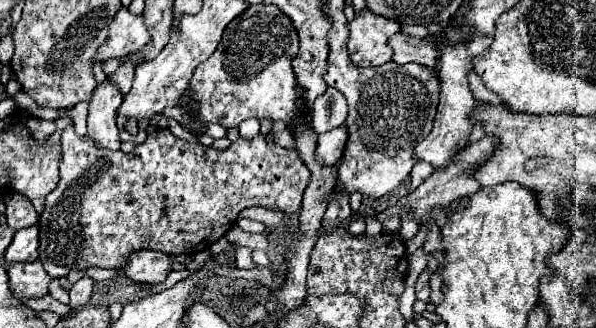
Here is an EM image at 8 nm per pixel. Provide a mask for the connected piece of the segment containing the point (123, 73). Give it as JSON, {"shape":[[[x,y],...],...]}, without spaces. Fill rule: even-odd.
{"shape":[[[123,63],[123,65],[117,69],[117,73],[111,75],[111,79],[115,81],[115,85],[117,85],[123,93],[127,93],[127,91],[129,91],[129,85],[133,83],[133,75],[135,75],[133,63]]]}

